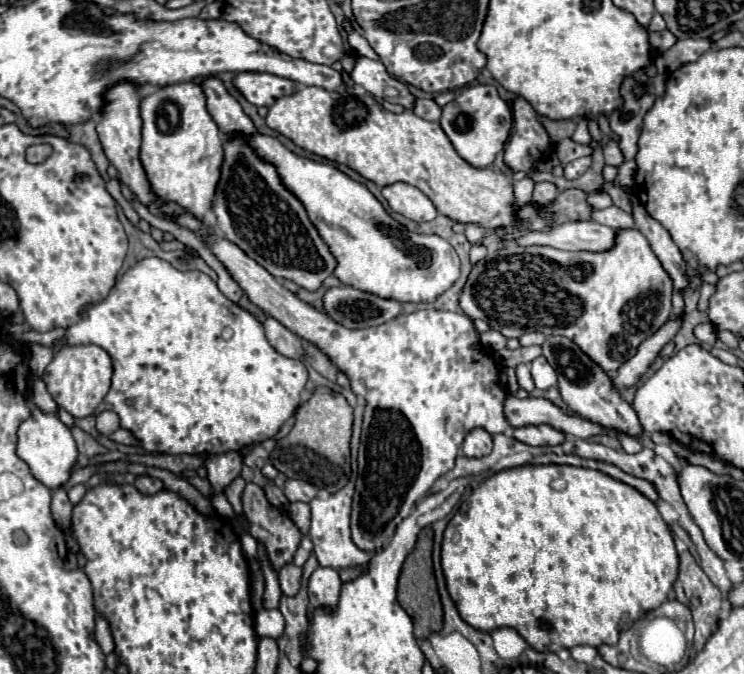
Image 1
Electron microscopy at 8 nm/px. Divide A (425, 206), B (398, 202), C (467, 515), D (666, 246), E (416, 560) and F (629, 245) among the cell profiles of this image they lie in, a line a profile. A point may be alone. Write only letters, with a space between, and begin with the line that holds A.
A B
C
D
E
F

